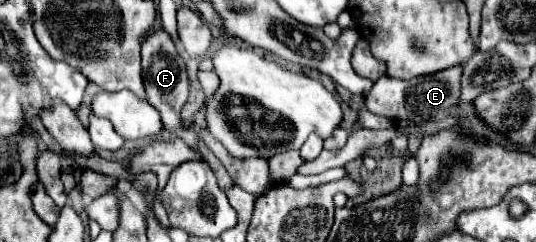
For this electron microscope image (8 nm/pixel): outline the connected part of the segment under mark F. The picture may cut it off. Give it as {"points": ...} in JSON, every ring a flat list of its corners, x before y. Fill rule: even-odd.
{"points":[[164,30,152,32,142,44,142,78,144,78,146,100,160,112,164,126,178,138,184,138,188,146,198,150,198,146,196,146,198,134,194,130,182,130,182,124,180,124,180,108,184,106,184,102,188,98,186,66,184,66,184,60,180,58,180,54,176,52,176,46,172,44,170,36]]}

